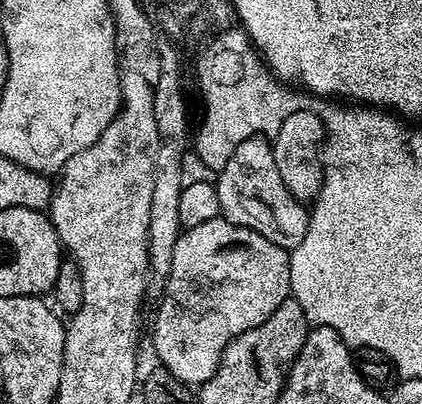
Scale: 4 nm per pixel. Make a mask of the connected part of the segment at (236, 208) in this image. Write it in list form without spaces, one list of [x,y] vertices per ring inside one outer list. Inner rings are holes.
[[[240,153],[240,161],[232,154],[217,177],[214,184],[218,191],[220,216],[225,221],[246,227],[289,251],[297,249],[302,239],[306,239],[309,210],[293,201],[290,191],[286,191],[272,153]],[[225,169],[232,169],[232,173]]]

